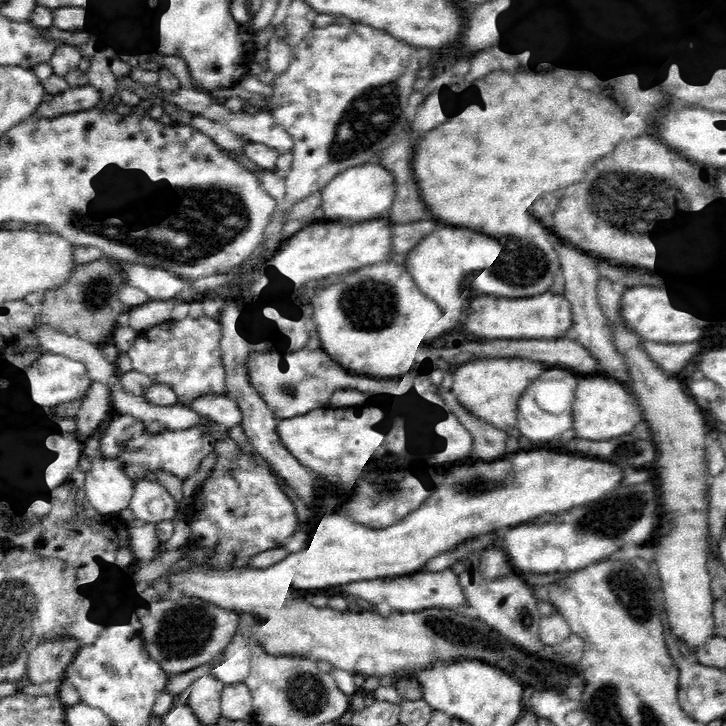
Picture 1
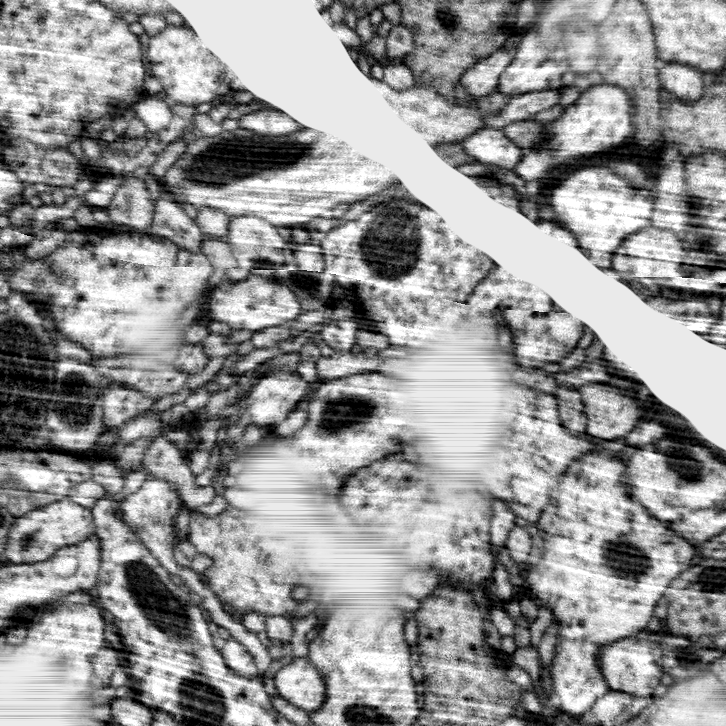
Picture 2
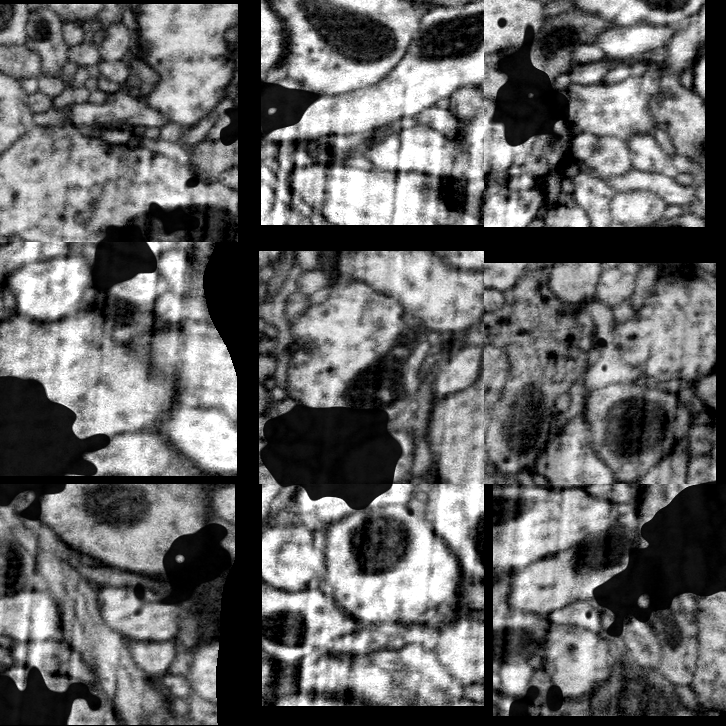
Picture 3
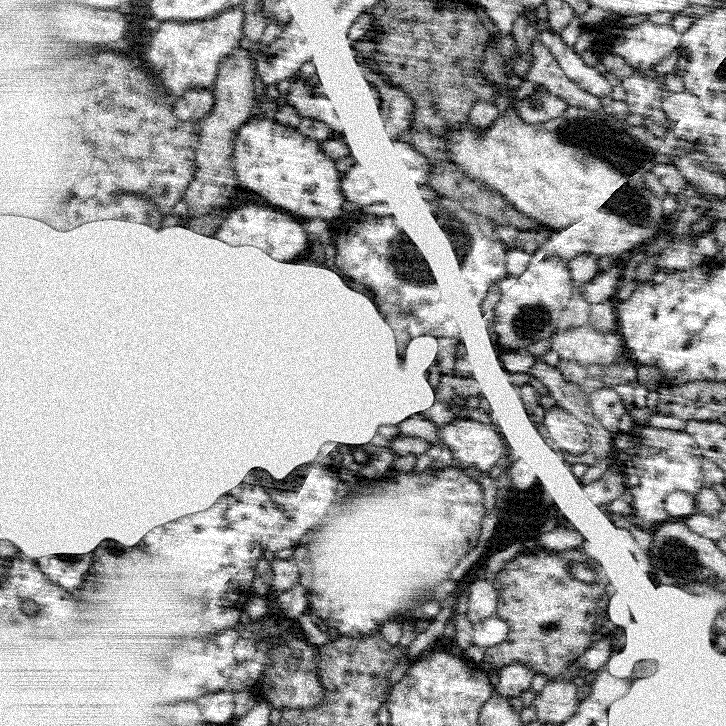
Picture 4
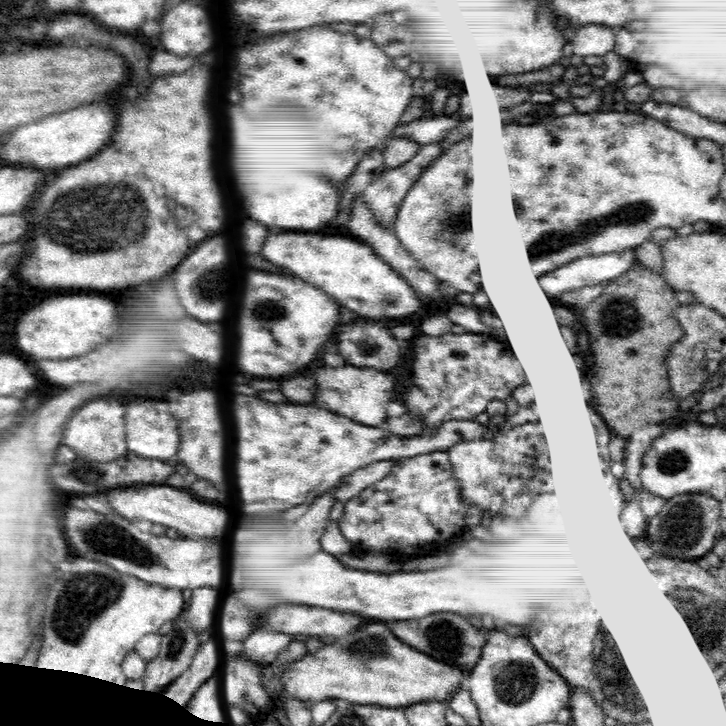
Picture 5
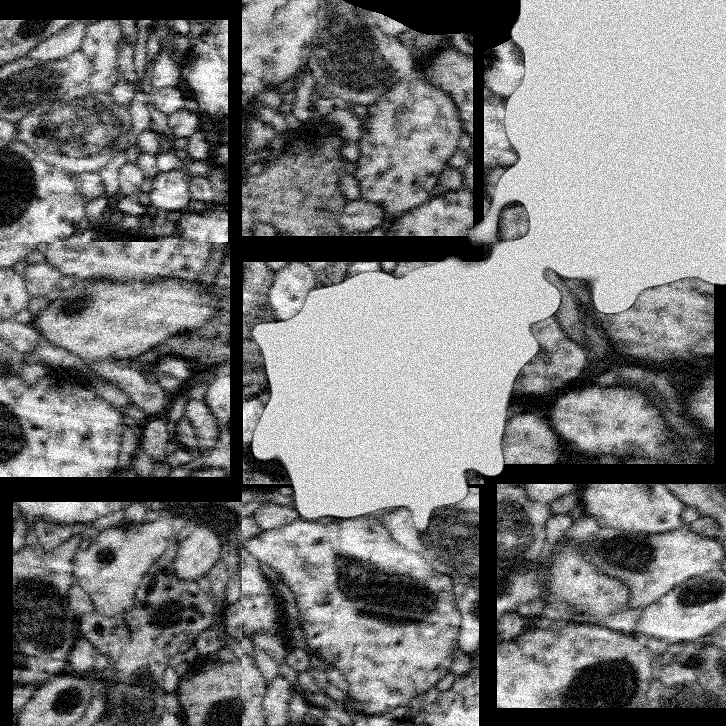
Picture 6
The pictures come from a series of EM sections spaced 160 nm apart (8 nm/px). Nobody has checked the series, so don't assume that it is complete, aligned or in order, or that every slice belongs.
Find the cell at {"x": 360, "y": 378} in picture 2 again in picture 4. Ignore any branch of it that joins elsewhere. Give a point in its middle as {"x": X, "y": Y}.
{"x": 477, "y": 445}

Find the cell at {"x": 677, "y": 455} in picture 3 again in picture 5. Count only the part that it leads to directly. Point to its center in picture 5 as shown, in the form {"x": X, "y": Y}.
{"x": 428, "y": 718}

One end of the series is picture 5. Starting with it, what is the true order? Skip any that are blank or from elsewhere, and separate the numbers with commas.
5, 1, 3, 6, 4, 2

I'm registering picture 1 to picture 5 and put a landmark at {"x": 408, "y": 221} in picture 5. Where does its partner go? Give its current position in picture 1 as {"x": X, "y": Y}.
{"x": 244, "y": 216}

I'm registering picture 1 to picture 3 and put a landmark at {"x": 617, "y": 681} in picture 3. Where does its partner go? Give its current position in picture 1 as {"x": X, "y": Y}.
{"x": 653, "y": 631}

